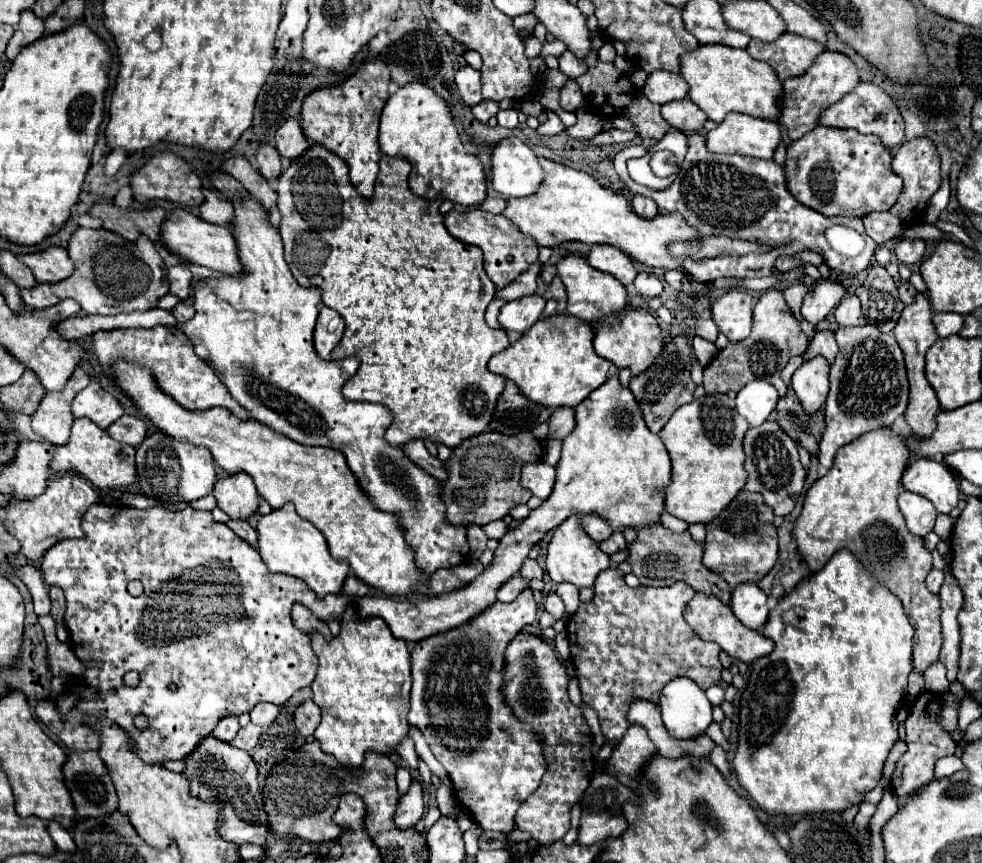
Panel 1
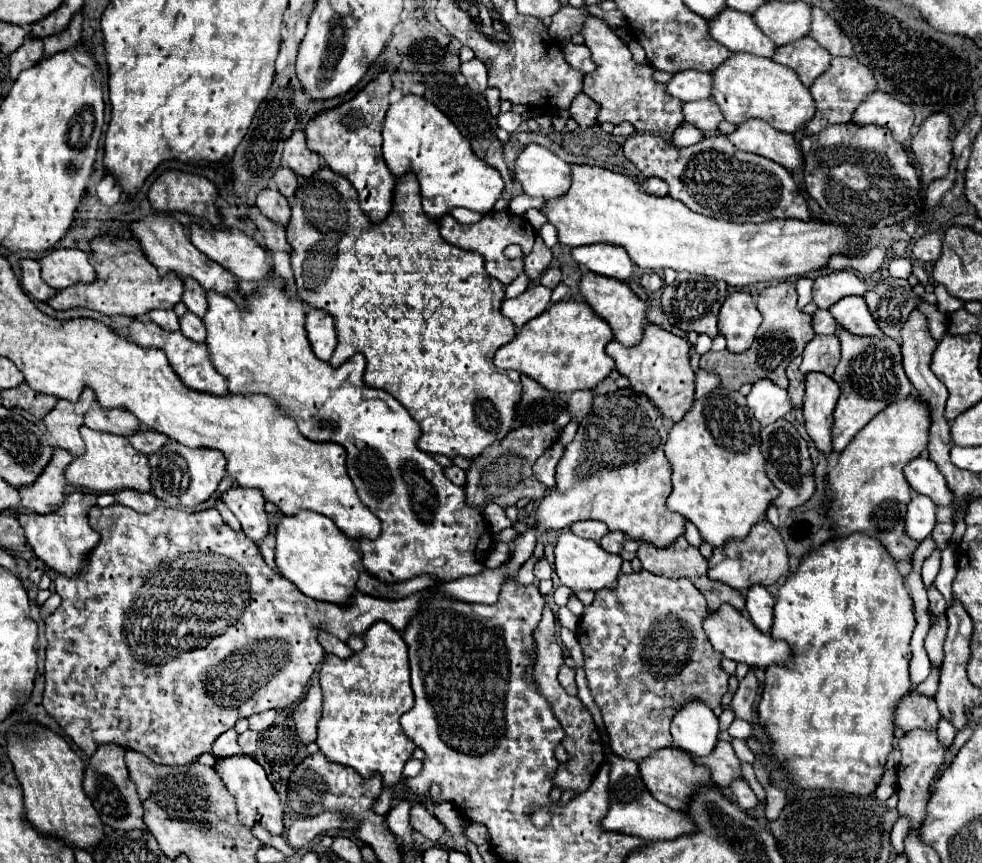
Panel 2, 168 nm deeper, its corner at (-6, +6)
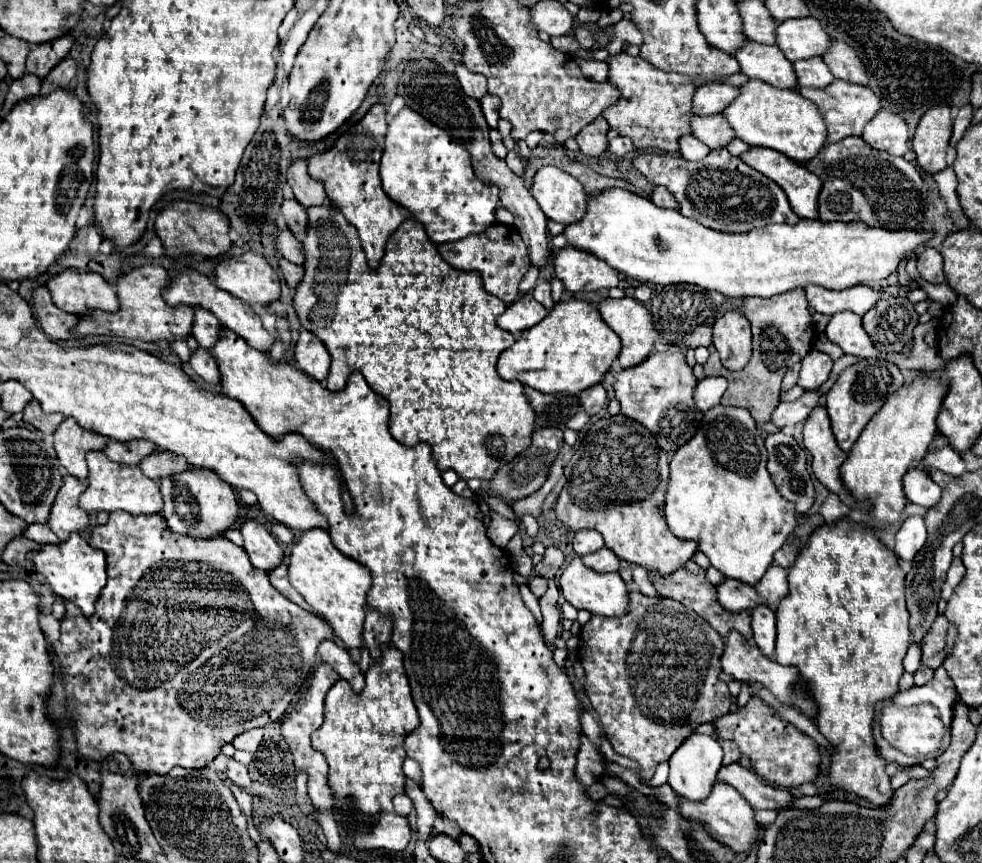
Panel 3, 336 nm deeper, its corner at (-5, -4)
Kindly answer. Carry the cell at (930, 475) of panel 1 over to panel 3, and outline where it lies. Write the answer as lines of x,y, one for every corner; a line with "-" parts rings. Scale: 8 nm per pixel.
912,468
904,474
904,494
910,502
932,508
940,500
940,486
922,468

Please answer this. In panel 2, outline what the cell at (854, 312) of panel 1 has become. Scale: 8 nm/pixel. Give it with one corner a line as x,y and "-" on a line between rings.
861,296
841,298
837,304
833,304
833,308
829,308
829,312
833,314
835,322
841,328
847,328
847,332
853,336
883,336

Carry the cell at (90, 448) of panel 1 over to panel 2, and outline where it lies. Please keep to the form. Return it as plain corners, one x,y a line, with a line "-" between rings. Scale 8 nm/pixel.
81,426
81,438
87,446
87,452
79,458
75,458
67,468
67,482
71,486
83,488
93,494
105,494
105,492
119,492
119,490
135,490
135,492
151,492
151,472
147,464
147,456
137,452
129,440
123,436
113,436
105,432
95,432
87,426

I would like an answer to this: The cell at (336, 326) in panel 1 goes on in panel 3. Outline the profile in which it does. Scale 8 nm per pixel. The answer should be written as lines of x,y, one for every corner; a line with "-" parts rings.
302,330
298,336
298,348
296,348
298,356
298,368
304,370
306,374
310,374
316,380
324,380
328,376
330,370
330,354
326,350
326,346
312,336
308,330

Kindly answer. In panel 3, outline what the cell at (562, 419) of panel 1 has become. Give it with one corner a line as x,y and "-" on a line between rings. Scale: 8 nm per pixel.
600,384
584,390
580,394
580,404
588,412
588,416
594,416
606,404
606,390

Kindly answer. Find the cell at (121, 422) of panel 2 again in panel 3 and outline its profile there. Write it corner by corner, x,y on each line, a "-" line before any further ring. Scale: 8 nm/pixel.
108,440
104,446
104,454
120,464
138,464
140,458
152,454
156,446
148,440
128,440
128,442
118,442
118,440

